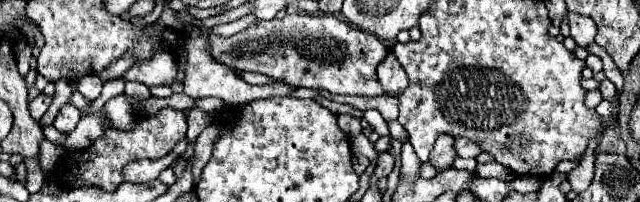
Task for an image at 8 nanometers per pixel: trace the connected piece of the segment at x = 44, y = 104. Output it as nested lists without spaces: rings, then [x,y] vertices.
[[[38,95],[36,99],[32,99],[32,101],[28,103],[28,107],[30,107],[30,113],[32,113],[32,117],[34,117],[36,121],[40,121],[40,119],[42,119],[42,115],[48,111],[48,107],[50,107],[50,101],[52,101],[52,97]]]

